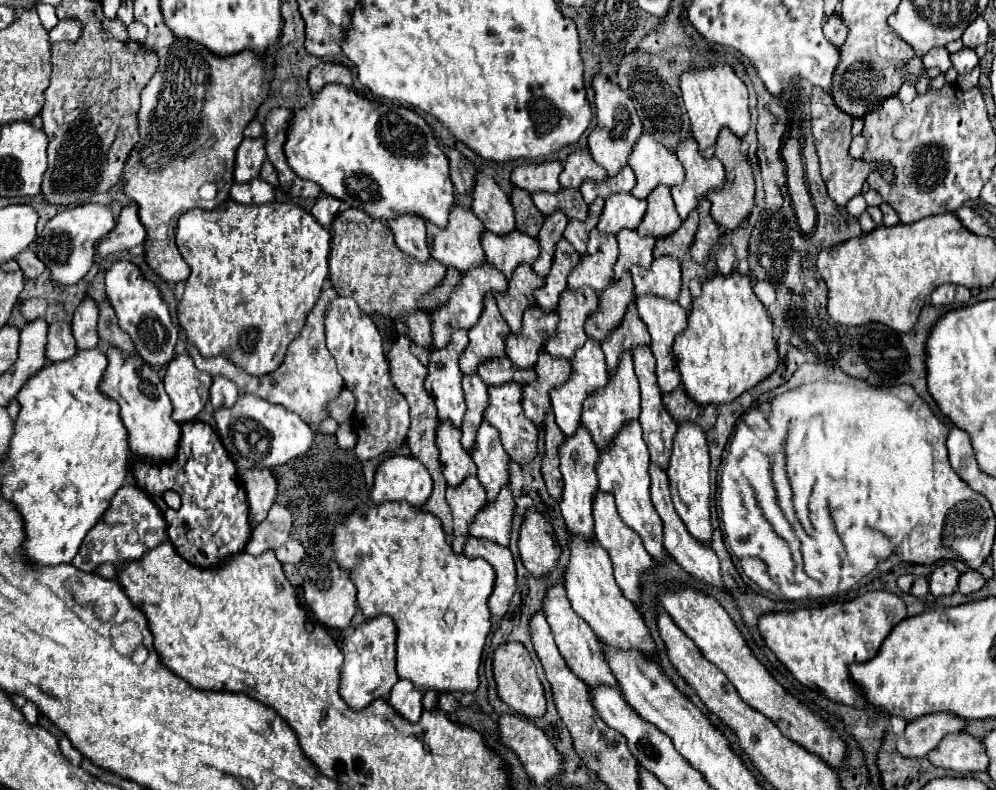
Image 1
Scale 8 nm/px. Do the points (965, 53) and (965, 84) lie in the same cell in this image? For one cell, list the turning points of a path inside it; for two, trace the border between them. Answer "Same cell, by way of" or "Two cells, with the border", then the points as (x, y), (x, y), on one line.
Two cells, with the border (959, 75), (967, 74), (968, 72), (971, 72), (975, 67), (978, 66)

